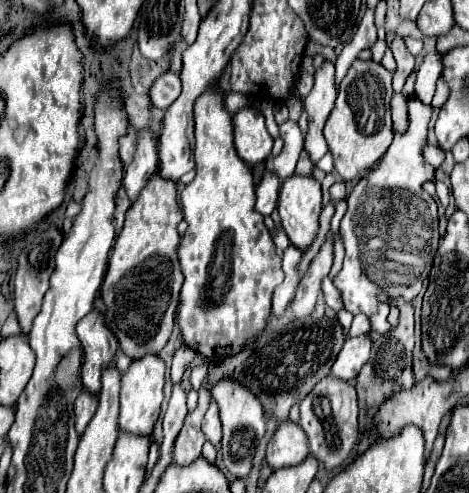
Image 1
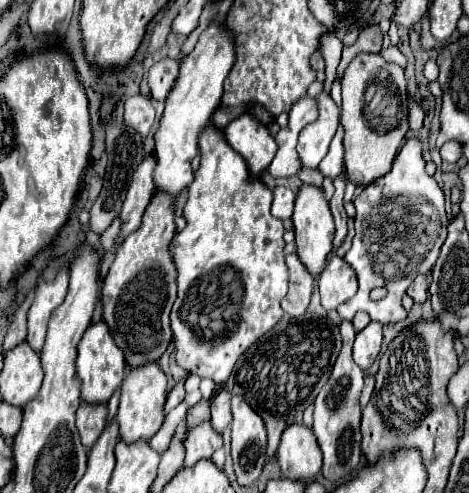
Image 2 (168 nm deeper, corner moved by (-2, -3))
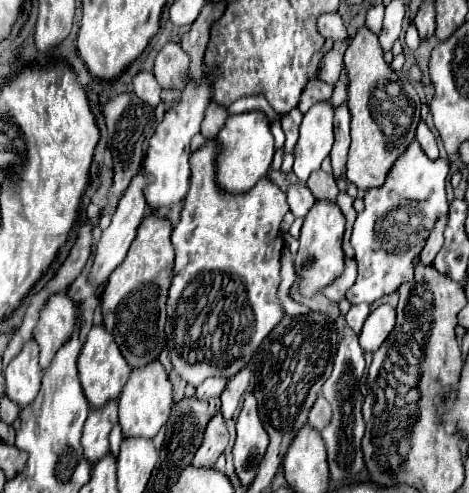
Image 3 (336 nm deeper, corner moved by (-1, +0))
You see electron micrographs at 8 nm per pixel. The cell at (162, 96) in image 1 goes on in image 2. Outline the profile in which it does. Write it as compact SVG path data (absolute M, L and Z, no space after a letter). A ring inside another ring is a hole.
M163 58L155 62L149 70L149 88L151 88L151 98L153 100L165 100L169 90L173 88L177 74L179 74L179 60L173 58Z

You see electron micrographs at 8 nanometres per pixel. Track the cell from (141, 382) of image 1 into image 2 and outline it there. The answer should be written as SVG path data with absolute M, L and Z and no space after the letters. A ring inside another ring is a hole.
M147 364L143 368L131 368L121 384L121 398L117 410L117 424L123 442L149 440L157 434L165 420L165 398L167 398L167 378L159 364Z

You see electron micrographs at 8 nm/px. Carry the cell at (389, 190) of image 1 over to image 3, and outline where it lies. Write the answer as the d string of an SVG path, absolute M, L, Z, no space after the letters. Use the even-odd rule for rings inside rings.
M412 141L410 149L406 149L406 153L394 163L394 169L390 169L390 177L386 177L384 185L366 191L364 211L358 213L350 239L358 263L358 279L346 293L350 305L370 305L382 295L398 291L404 281L410 281L410 273L426 245L434 221L438 221L442 213L448 213L444 191L446 177L448 161L428 159L418 141Z

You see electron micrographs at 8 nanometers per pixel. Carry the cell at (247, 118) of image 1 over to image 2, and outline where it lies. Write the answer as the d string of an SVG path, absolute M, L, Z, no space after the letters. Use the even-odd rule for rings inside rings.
M243 114L229 122L223 134L229 146L245 158L253 178L261 176L261 172L267 170L277 152L277 142L267 126L251 114Z

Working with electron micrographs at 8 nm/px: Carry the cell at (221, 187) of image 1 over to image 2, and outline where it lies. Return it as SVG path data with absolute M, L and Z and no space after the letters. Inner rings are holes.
M209 124L199 138L201 166L189 186L189 198L183 210L187 226L175 234L169 244L177 268L177 300L171 310L171 330L177 364L199 378L213 378L223 384L245 350L269 332L283 316L279 302L287 294L287 266L283 254L283 220L271 214L273 192L259 180L251 178L245 160L235 152L223 132Z

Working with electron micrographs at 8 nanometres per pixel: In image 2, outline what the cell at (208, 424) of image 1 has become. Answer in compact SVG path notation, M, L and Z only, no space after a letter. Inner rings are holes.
M225 388L213 398L211 424L217 432L223 432L231 424L231 392Z

